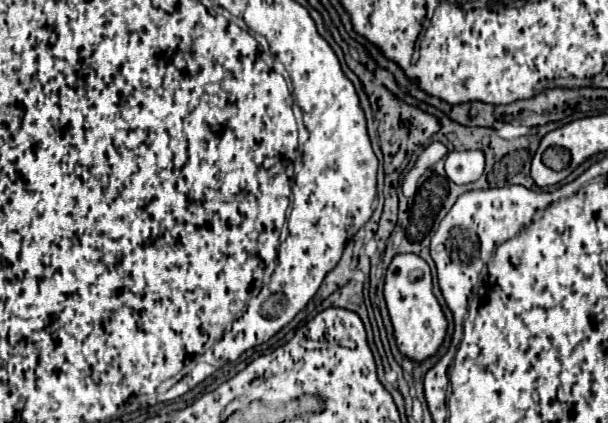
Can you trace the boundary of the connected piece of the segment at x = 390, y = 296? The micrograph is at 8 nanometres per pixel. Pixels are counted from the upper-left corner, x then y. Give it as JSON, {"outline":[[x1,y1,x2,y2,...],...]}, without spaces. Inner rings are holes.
{"outline":[[396,254,386,272,384,300,390,312,390,320,394,326,394,336,400,352,416,362,434,356,446,336,448,322,442,314,436,296,432,294,430,266,416,254]]}

